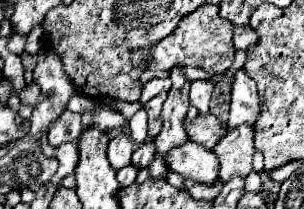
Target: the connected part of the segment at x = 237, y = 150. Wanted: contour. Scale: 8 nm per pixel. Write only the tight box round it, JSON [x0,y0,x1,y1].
[212,125,254,183]

